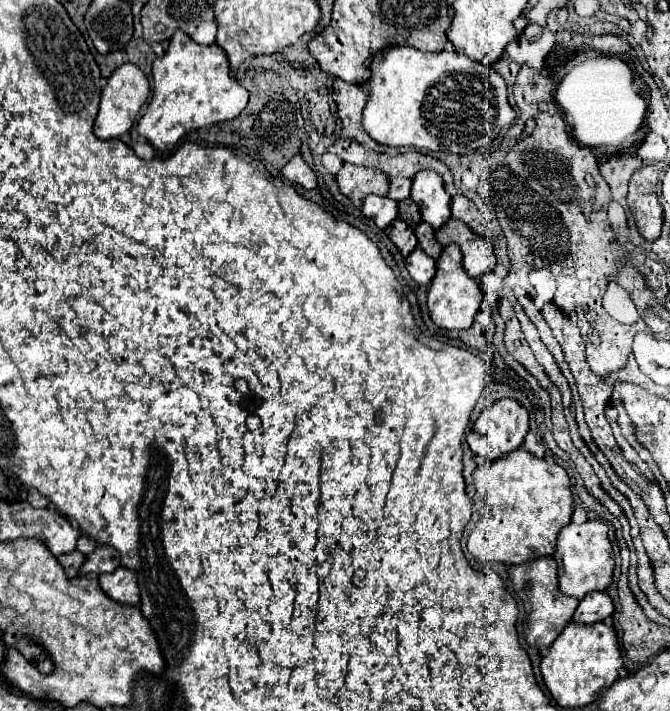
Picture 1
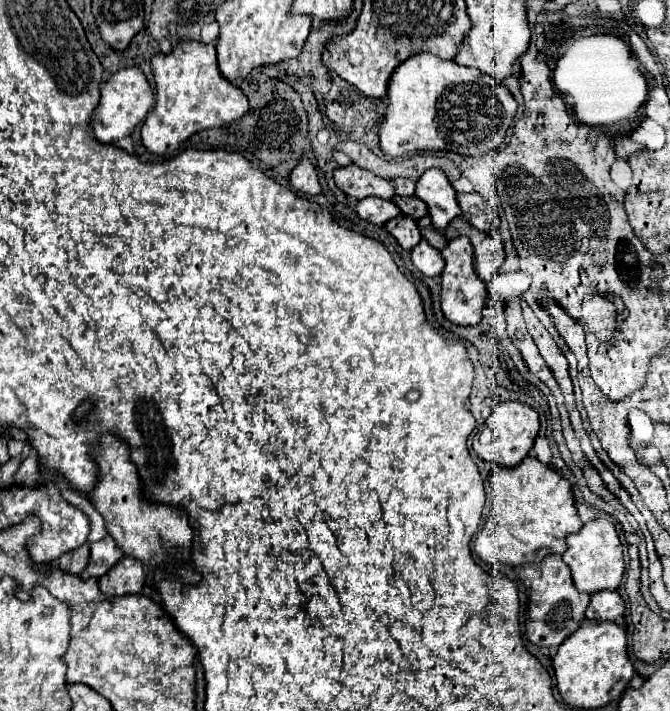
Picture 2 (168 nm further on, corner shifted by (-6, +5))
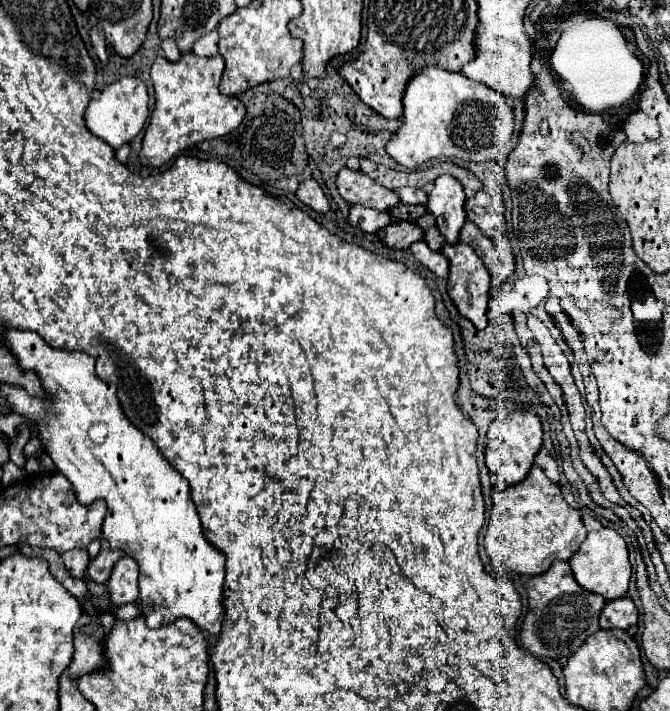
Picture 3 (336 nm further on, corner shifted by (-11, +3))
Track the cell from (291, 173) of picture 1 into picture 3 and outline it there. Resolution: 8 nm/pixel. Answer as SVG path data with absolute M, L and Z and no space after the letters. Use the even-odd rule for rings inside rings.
M311 178L311 180L305 180L305 182L299 186L297 198L299 198L305 206L313 208L313 210L319 212L319 214L327 214L327 212L329 212L329 202L327 202L327 198L325 198L325 194L323 194L323 188L321 188L313 178Z

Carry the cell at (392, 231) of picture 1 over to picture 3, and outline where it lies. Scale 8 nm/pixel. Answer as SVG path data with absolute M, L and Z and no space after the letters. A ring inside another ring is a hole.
M391 222L387 228L379 230L377 236L389 248L409 248L413 242L423 240L423 230L413 222Z

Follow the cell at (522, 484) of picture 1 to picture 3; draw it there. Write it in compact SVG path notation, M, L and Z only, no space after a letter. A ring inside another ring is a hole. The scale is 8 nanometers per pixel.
M533 466L523 482L503 491L494 489L491 499L493 510L484 535L484 547L497 568L525 576L543 574L553 560L569 562L587 536L581 514L565 502L561 488L553 484L539 466Z

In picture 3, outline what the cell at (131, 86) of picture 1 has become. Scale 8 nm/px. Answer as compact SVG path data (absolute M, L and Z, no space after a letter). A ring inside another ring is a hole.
M125 76L113 84L109 84L105 90L101 90L87 106L85 110L85 124L91 134L101 138L103 142L111 144L115 150L127 142L131 142L141 128L145 126L145 120L149 116L149 96L147 86L143 80Z

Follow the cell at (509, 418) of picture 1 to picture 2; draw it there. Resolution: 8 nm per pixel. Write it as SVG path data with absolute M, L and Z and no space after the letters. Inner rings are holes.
M500 402L494 406L490 418L484 422L484 428L480 432L480 436L474 438L472 448L476 450L476 454L492 464L498 466L514 466L520 464L522 458L528 454L528 450L534 444L534 438L538 434L538 414L534 408L522 404L522 402Z

